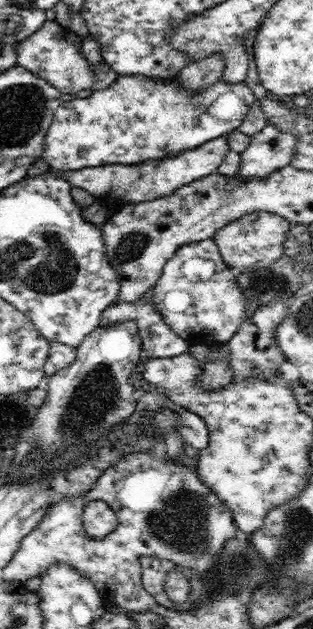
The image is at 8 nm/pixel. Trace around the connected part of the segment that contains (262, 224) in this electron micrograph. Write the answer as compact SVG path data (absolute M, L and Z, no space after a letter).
M252 211L242 215L240 219L226 223L222 229L214 233L212 238L222 254L222 260L235 274L239 274L244 270L254 271L272 265L284 255L283 243L289 230L289 223L290 221L285 217L275 213Z

